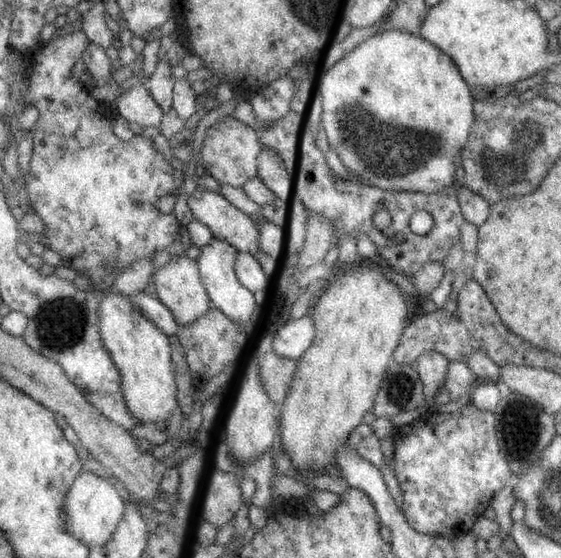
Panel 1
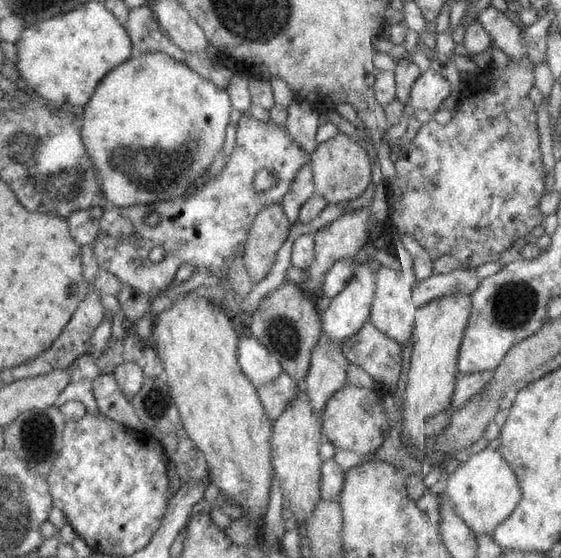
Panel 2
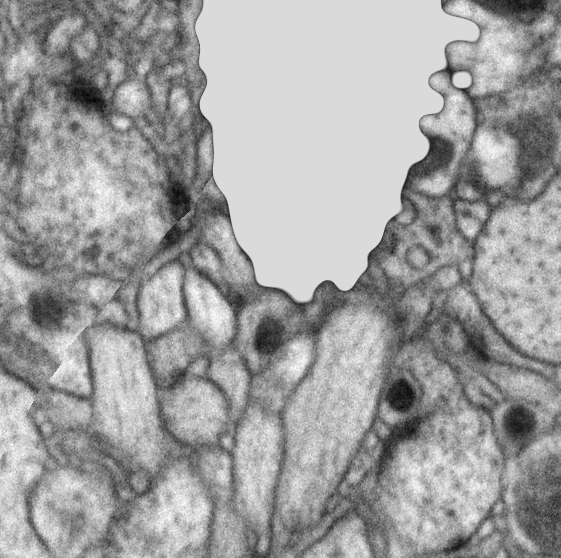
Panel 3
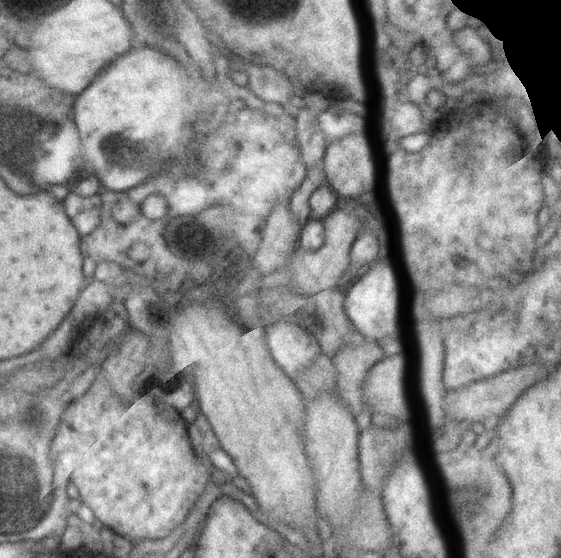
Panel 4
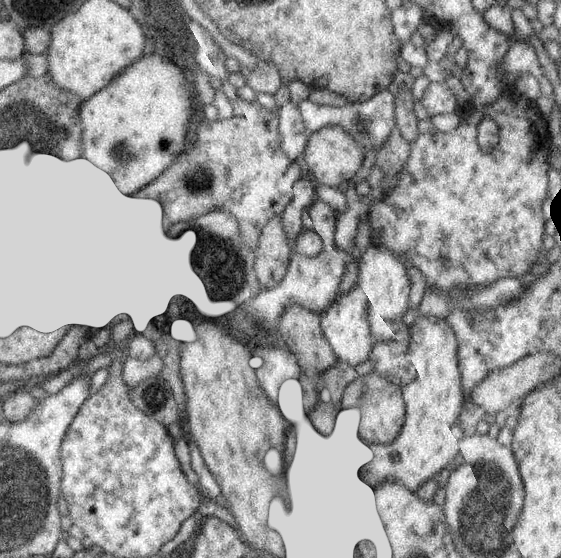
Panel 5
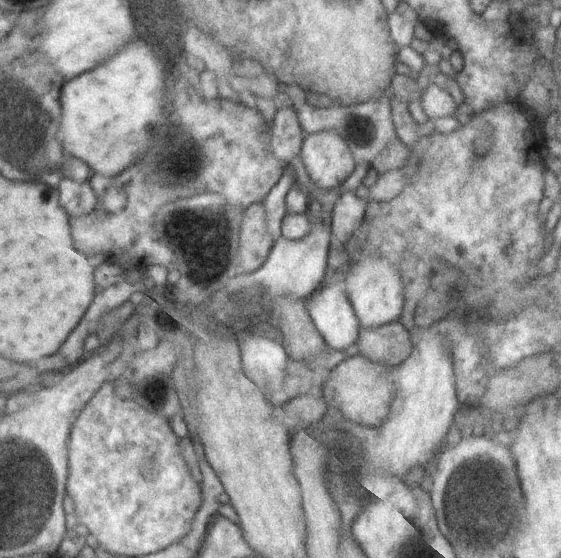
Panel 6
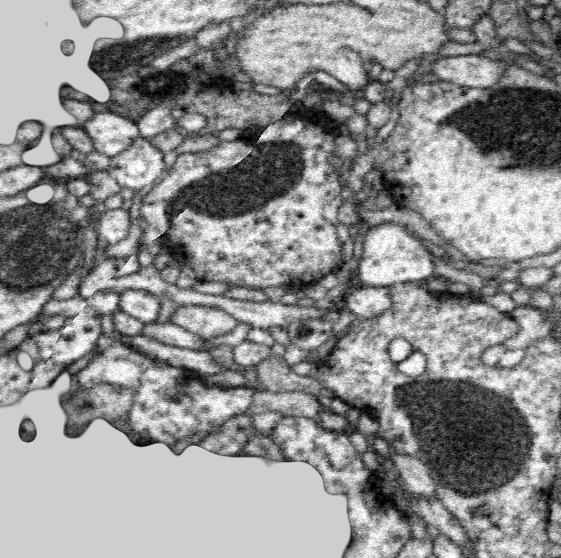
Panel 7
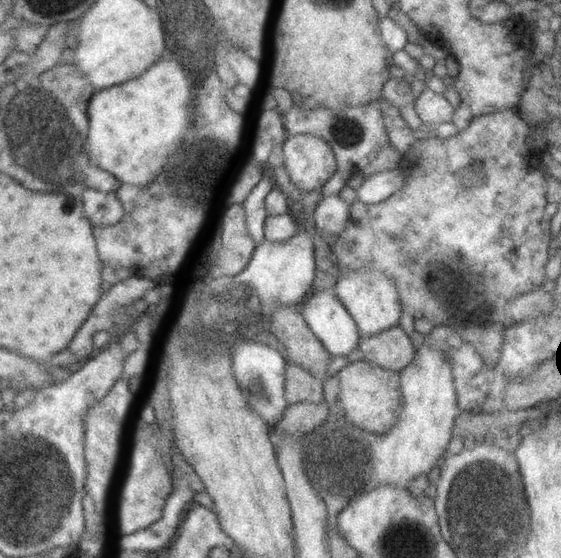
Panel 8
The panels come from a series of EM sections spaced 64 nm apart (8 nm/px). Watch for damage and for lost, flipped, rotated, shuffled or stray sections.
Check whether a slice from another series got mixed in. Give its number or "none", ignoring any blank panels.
7

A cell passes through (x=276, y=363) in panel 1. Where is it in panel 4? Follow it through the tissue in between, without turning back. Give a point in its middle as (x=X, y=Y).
(x=317, y=378)

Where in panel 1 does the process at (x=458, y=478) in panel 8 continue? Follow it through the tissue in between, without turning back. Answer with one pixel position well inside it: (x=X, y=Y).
(x=93, y=506)

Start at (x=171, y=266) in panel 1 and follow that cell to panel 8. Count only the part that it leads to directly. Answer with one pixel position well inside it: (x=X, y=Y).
(x=371, y=297)

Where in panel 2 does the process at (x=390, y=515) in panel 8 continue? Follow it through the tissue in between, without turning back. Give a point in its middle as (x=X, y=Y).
(x=384, y=535)

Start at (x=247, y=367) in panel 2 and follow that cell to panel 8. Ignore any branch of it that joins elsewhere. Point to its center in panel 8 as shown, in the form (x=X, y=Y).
(x=259, y=369)

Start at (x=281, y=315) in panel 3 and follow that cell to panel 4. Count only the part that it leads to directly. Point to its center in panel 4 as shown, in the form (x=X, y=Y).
(x=319, y=308)

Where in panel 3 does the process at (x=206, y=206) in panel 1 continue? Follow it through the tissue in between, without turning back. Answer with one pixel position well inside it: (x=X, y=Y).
(x=223, y=234)

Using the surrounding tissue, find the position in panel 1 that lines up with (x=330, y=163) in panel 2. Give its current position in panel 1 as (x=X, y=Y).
(x=240, y=151)

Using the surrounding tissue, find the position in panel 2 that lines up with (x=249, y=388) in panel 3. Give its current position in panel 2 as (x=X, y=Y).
(x=306, y=394)

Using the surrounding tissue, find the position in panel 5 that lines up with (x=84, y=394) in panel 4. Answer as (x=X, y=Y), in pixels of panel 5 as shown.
(x=91, y=400)

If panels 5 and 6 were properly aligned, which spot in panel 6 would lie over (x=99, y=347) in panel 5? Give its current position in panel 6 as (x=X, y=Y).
(x=103, y=345)

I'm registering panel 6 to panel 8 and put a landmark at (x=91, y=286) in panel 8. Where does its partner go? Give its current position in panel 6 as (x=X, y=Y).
(x=86, y=290)

